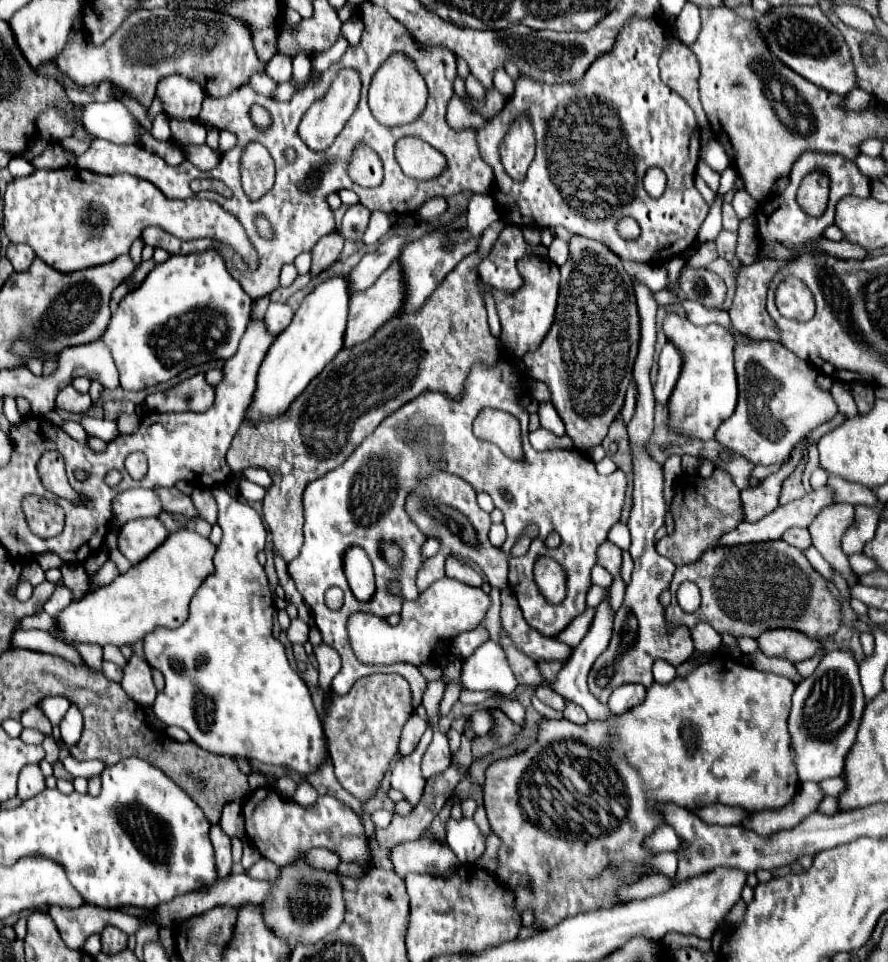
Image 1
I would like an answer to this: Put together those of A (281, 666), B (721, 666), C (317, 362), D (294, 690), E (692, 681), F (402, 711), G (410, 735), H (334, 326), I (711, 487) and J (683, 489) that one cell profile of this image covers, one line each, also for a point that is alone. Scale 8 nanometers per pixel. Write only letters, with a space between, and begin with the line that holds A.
A D
B E
C H
F
G
I J

